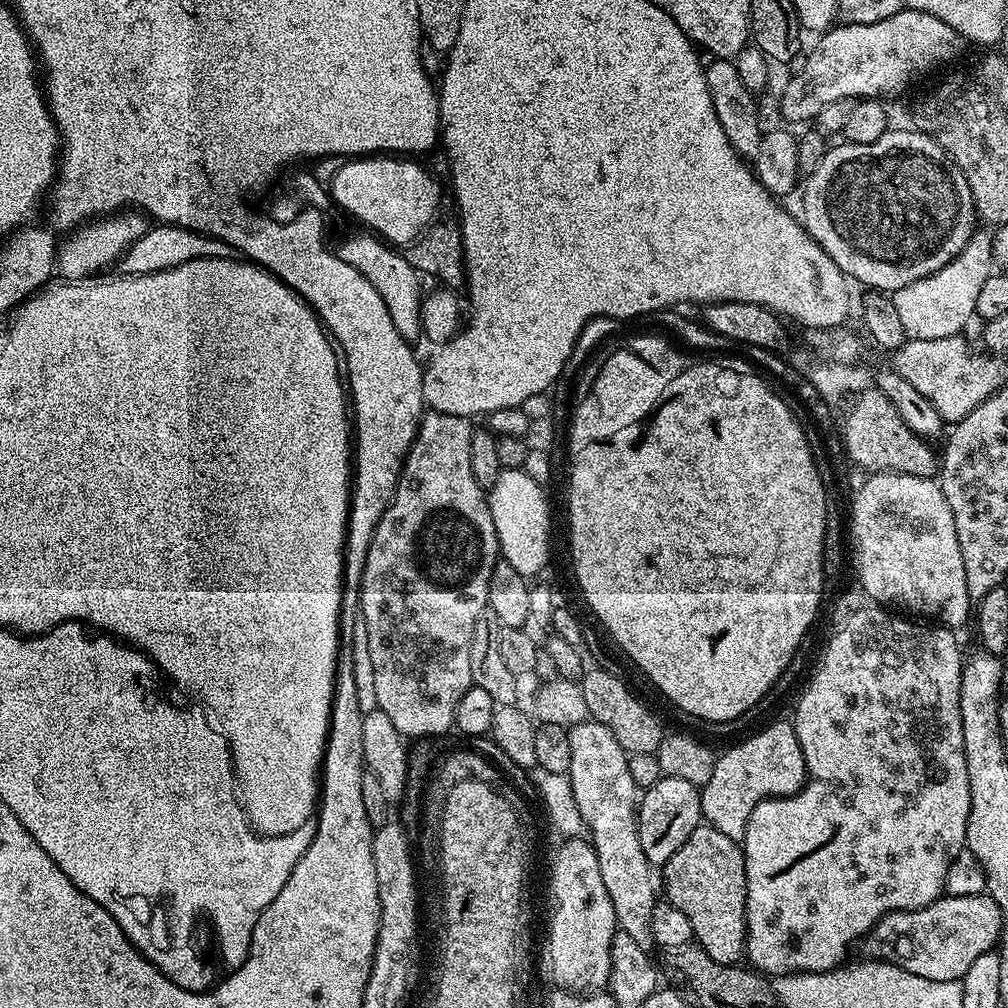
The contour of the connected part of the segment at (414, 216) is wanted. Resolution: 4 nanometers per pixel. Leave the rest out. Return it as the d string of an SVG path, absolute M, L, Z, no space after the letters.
M367 156L362 163L344 168L336 178L336 198L348 204L349 217L366 224L394 246L407 246L423 235L436 219L440 184L420 164L400 156Z

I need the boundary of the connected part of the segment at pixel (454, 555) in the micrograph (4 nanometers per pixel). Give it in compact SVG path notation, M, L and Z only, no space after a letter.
M425 411L420 417L420 429L416 431L416 440L412 449L404 458L404 468L400 472L400 481L396 487L394 498L376 524L370 542L370 550L366 554L366 566L362 574L361 598L362 614L368 627L369 650L371 665L374 666L375 693L377 707L398 726L401 736L405 738L443 737L447 728L455 725L455 712L458 704L473 686L472 683L472 639L478 634L476 623L480 615L485 615L488 606L488 587L490 574L494 574L494 566L501 559L498 534L494 530L494 518L490 518L490 506L486 489L478 486L478 478L474 478L474 470L470 470L470 442L474 431L473 421L467 416L458 414L442 414L441 412Z

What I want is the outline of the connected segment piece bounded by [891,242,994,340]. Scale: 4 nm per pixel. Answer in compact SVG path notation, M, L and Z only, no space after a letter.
M969 242L949 264L942 266L942 270L926 278L918 278L918 282L910 282L891 293L902 326L910 340L959 336L965 331L963 328L974 320L978 294L986 283L986 278L990 278L994 271L991 243L976 243Z

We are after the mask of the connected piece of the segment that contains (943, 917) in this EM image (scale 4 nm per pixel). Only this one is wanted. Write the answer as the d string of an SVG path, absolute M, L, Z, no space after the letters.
M945 894L925 908L888 912L863 937L863 955L918 974L918 978L930 978L930 982L963 981L973 962L999 945L1001 930L1002 914L988 895L958 898Z

